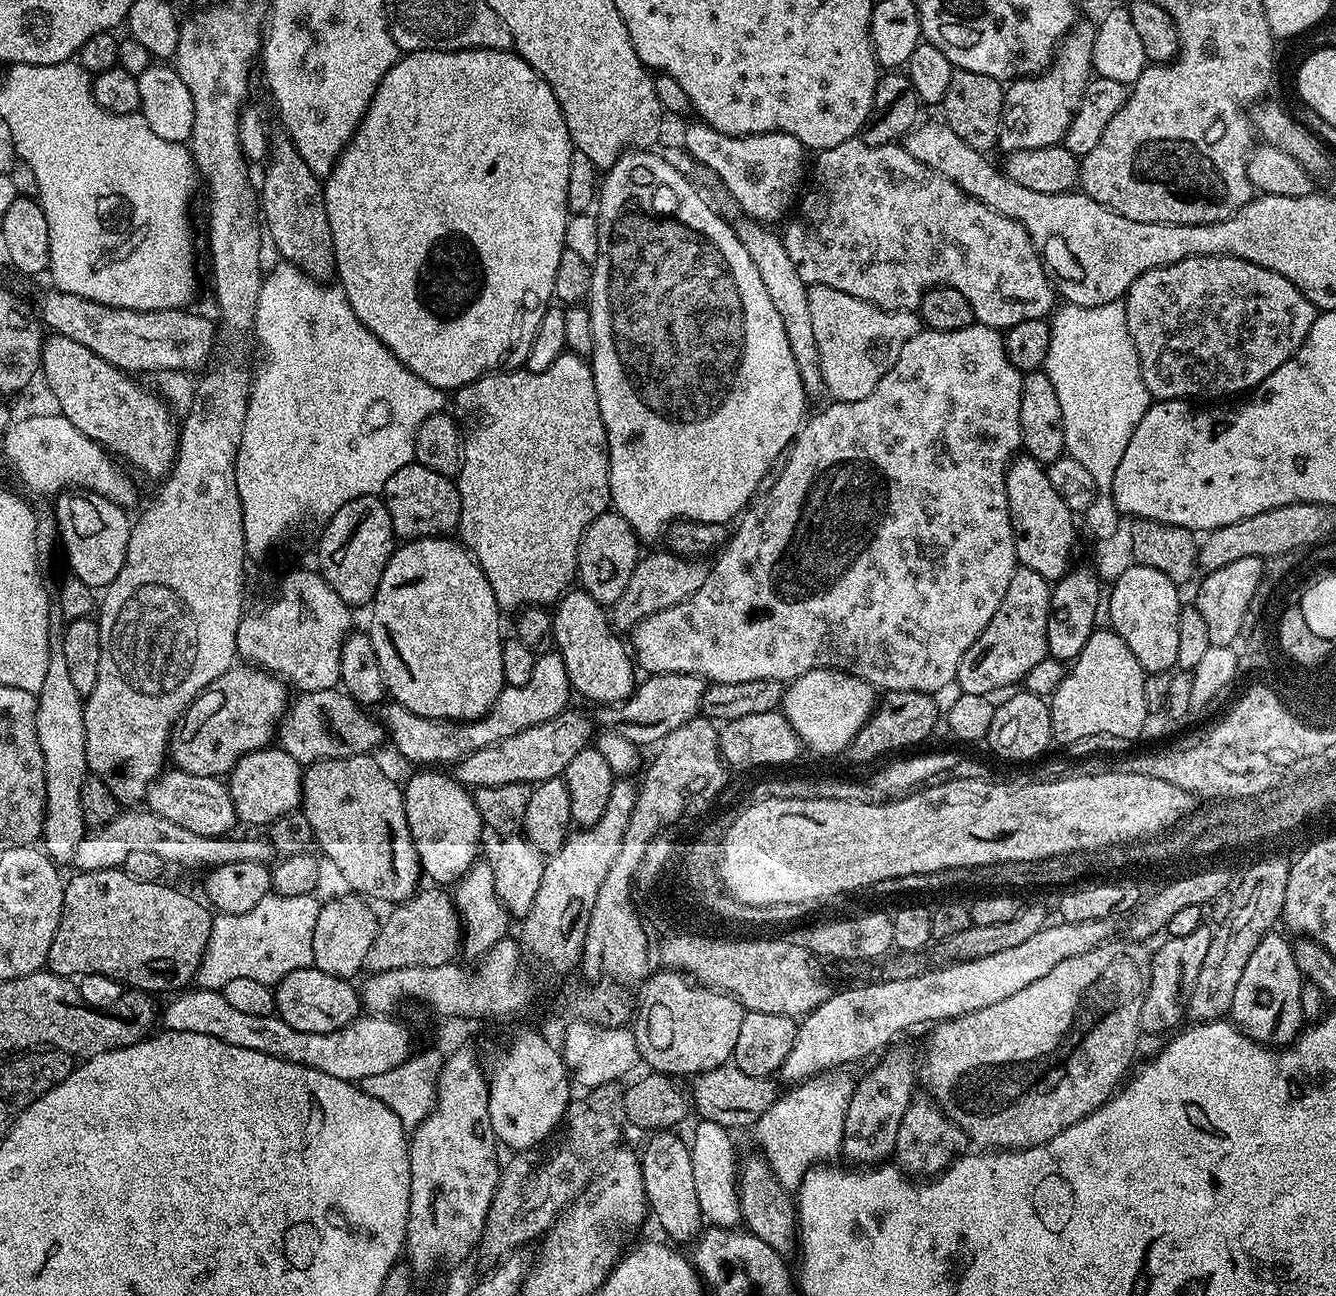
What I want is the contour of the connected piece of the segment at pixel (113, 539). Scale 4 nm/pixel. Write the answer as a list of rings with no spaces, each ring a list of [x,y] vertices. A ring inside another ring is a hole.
[[[83,490],[59,493],[54,500],[54,511],[59,528],[59,543],[63,555],[64,552],[68,555],[71,575],[82,578],[82,582],[94,590],[107,588],[114,578],[118,578],[122,541],[130,527],[129,513],[106,498]]]

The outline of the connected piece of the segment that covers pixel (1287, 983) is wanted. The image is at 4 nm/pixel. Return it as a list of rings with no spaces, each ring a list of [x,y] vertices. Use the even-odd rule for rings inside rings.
[[[1276,930],[1269,932],[1258,946],[1254,946],[1254,954],[1250,954],[1250,962],[1246,962],[1242,978],[1238,978],[1230,1013],[1231,1023],[1245,1036],[1265,1046],[1293,1043],[1306,1024],[1299,998],[1304,980],[1294,963],[1292,944],[1287,940],[1289,937],[1278,933]]]

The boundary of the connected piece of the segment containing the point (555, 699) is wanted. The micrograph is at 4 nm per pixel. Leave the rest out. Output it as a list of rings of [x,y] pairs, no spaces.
[[[553,650],[536,657],[534,674],[530,674],[530,682],[526,682],[526,686],[504,687],[498,698],[494,698],[494,706],[490,706],[487,714],[479,720],[431,720],[406,710],[406,706],[388,702],[383,705],[382,727],[390,744],[392,740],[393,746],[406,759],[413,760],[416,766],[452,766],[476,750],[502,742],[502,738],[510,738],[522,730],[530,730],[530,726],[550,722],[550,718],[569,707],[571,692],[572,683],[568,680],[564,660],[559,652]]]

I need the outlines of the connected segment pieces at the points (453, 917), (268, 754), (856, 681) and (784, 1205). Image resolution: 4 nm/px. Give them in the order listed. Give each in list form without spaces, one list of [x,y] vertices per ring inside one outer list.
[[[439,887],[428,888],[395,905],[386,920],[381,921],[368,955],[367,967],[372,972],[442,966],[457,957],[455,954],[459,953],[462,944],[463,925],[455,901]]]
[[[269,746],[246,754],[232,767],[226,777],[228,793],[234,802],[237,821],[243,824],[274,823],[282,814],[290,814],[301,807],[300,795],[304,774],[302,766],[285,748]]]
[[[815,668],[791,681],[782,697],[782,711],[788,725],[805,749],[813,748],[820,756],[836,756],[872,717],[878,704],[878,692],[862,678],[839,672],[836,668]]]
[[[755,1154],[741,1161],[738,1185],[741,1202],[741,1221],[745,1229],[762,1239],[772,1250],[785,1258],[798,1248],[798,1217],[791,1193],[778,1182],[763,1155]]]

